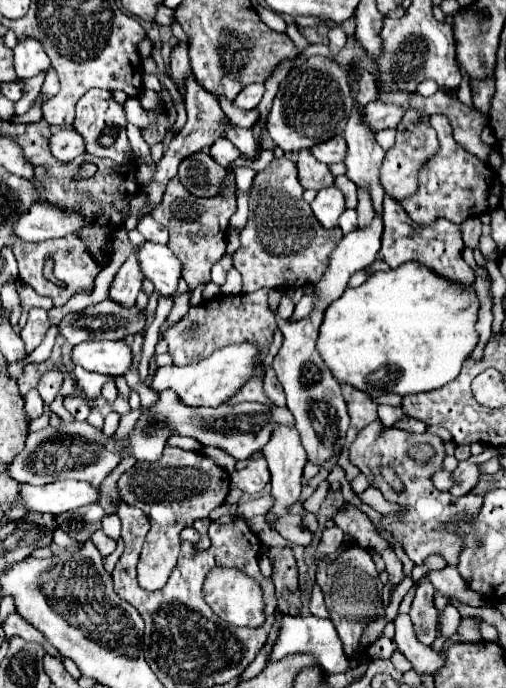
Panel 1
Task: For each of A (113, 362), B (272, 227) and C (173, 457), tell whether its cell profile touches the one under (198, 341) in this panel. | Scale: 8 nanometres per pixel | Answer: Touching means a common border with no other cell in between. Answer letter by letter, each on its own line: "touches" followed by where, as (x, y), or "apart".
A: apart
B: touches (256, 290)
C: apart

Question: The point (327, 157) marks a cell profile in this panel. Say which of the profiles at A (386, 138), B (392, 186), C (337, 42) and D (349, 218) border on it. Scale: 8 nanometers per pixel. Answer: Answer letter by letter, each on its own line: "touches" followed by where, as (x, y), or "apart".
A: apart
B: apart
C: apart
D: apart

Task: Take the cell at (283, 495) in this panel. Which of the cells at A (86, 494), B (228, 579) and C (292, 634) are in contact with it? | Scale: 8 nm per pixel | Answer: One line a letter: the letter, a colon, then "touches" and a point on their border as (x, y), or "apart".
A: apart
B: apart
C: apart

